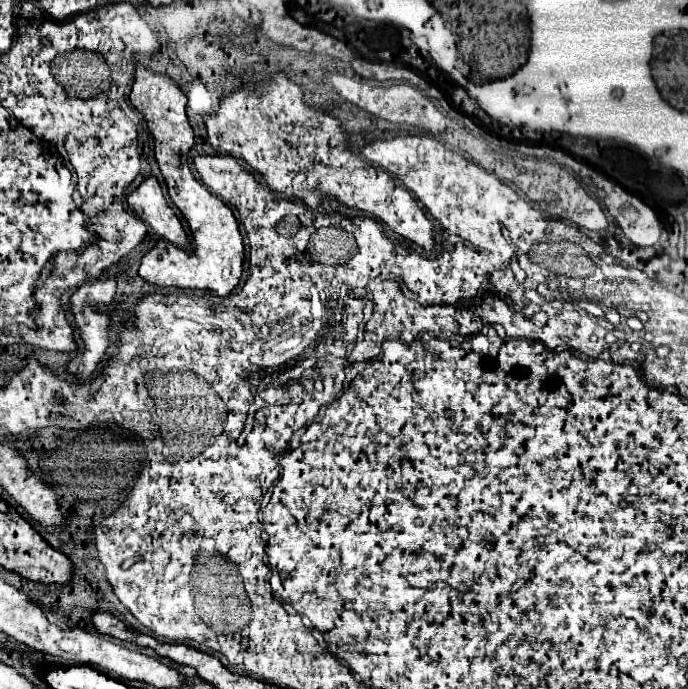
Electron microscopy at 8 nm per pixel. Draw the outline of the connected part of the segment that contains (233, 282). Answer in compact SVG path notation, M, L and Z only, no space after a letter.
M137 66L129 102L147 120L147 128L155 138L155 158L167 182L169 196L173 198L173 204L185 214L185 220L189 222L193 236L193 248L197 248L191 254L167 242L157 242L153 250L149 250L143 256L139 266L139 276L147 284L157 288L201 290L221 298L229 296L237 288L243 274L243 258L245 258L243 238L231 208L225 206L219 200L219 196L209 192L199 180L195 180L195 176L187 166L187 152L193 146L193 128L185 114L185 106L187 106L185 94L177 88L177 84L171 78L149 72L143 66Z

